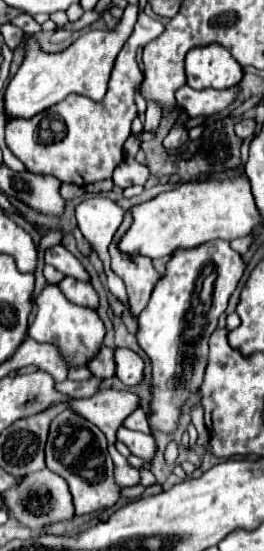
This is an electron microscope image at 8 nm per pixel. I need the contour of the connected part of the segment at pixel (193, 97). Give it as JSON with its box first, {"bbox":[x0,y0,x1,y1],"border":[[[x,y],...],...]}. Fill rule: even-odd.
{"bbox":[176,84,240,118],"border":[[[184,84],[176,92],[178,106],[186,108],[190,118],[196,116],[208,116],[226,110],[238,96],[240,86],[230,86],[230,90],[194,90],[188,84]]]}

